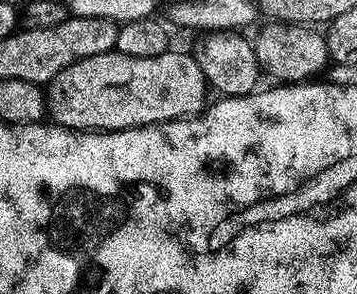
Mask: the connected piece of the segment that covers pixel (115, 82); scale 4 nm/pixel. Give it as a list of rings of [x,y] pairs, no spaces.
[[[170,48],[163,56],[127,56],[110,52],[78,58],[62,68],[47,83],[45,109],[56,125],[78,132],[108,132],[129,130],[132,126],[156,126],[158,122],[174,122],[176,118],[196,116],[206,109],[205,90],[207,83],[199,64],[192,53],[180,54],[177,48]]]

